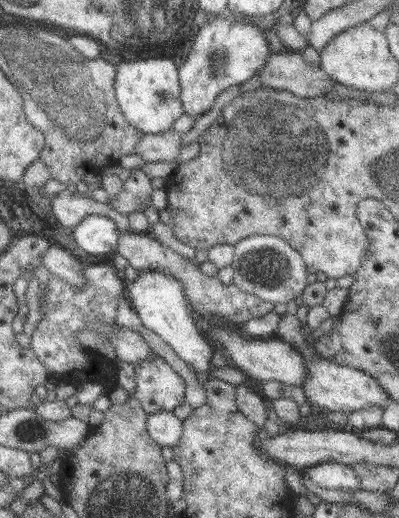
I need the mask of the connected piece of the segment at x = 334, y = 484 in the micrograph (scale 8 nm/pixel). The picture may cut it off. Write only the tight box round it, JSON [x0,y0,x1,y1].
[305,462,360,491]

